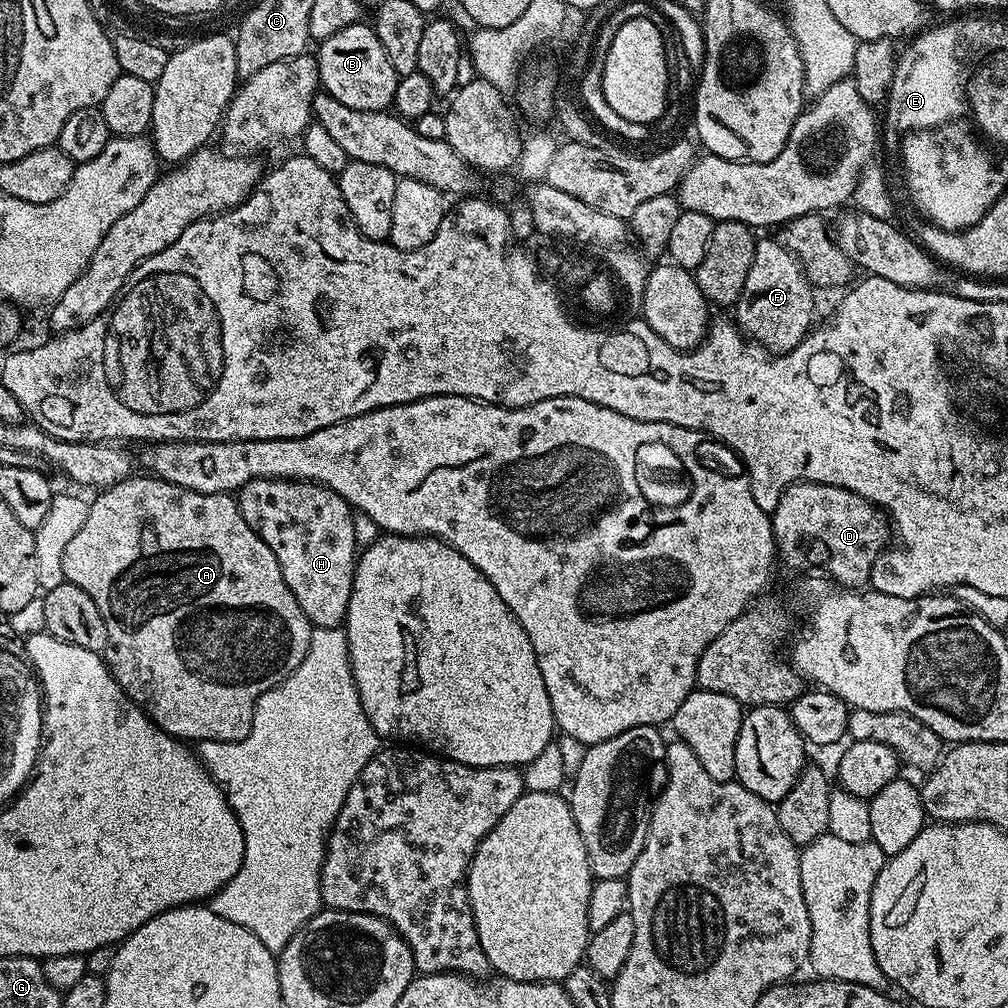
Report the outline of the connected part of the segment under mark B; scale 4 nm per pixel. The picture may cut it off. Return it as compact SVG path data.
M371 23L346 26L346 30L338 30L338 34L319 41L318 48L320 52L317 51L315 57L320 71L320 88L327 95L353 110L383 112L393 107L398 77Z

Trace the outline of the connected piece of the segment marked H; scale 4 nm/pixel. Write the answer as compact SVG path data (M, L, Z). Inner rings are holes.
M251 480L238 493L242 518L250 522L252 529L274 550L278 566L282 566L282 578L290 586L290 594L298 598L302 614L313 628L339 628L347 621L350 606L350 590L356 573L358 545L354 538L354 510L334 490L324 484L312 484L309 480Z

